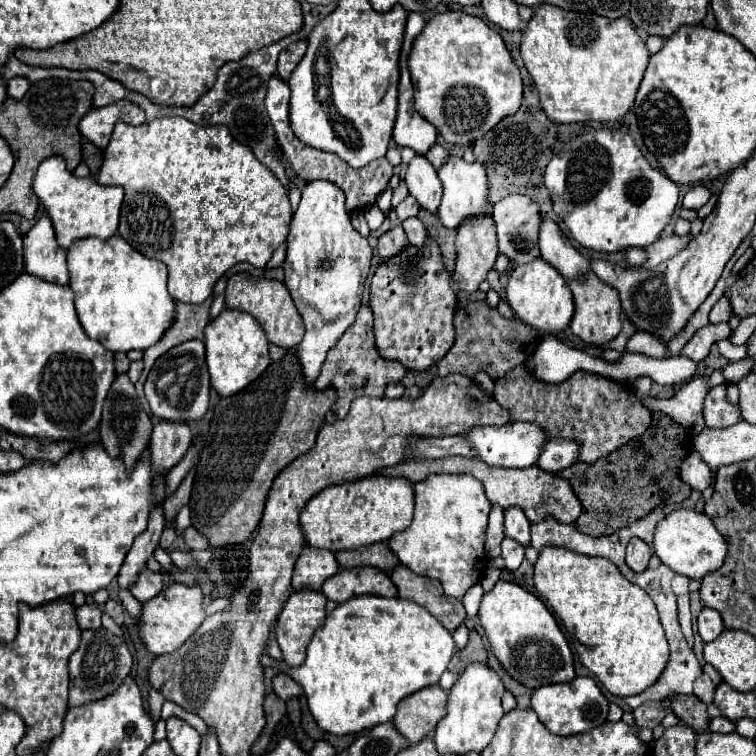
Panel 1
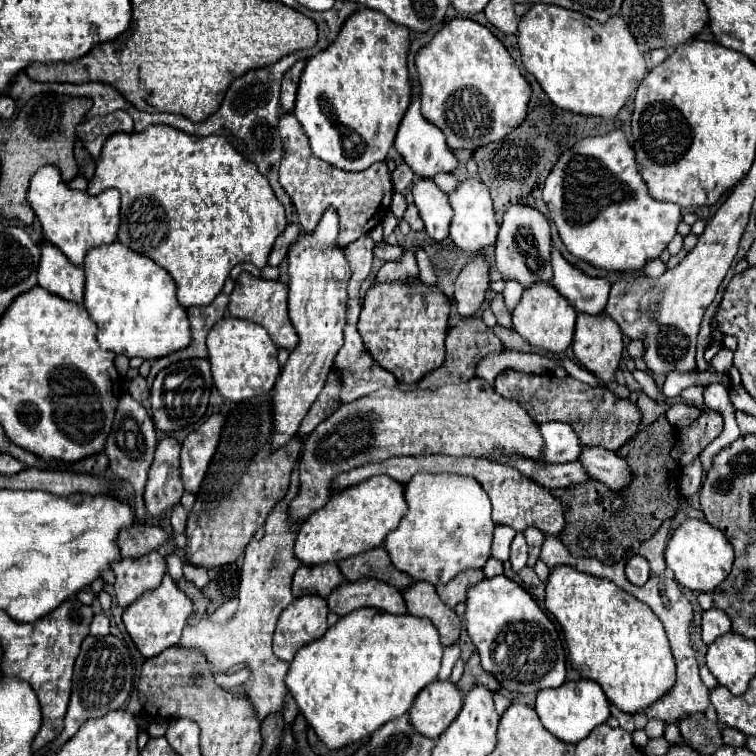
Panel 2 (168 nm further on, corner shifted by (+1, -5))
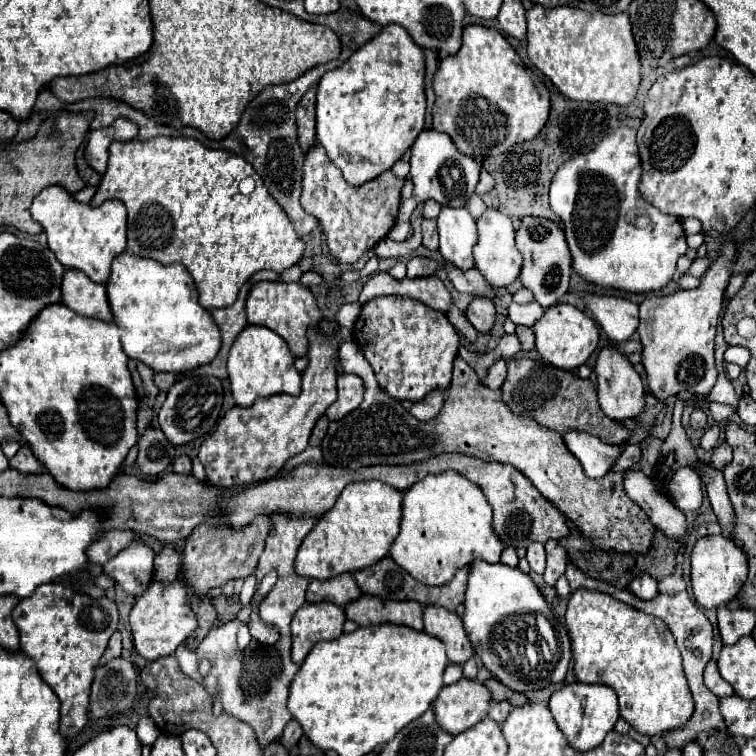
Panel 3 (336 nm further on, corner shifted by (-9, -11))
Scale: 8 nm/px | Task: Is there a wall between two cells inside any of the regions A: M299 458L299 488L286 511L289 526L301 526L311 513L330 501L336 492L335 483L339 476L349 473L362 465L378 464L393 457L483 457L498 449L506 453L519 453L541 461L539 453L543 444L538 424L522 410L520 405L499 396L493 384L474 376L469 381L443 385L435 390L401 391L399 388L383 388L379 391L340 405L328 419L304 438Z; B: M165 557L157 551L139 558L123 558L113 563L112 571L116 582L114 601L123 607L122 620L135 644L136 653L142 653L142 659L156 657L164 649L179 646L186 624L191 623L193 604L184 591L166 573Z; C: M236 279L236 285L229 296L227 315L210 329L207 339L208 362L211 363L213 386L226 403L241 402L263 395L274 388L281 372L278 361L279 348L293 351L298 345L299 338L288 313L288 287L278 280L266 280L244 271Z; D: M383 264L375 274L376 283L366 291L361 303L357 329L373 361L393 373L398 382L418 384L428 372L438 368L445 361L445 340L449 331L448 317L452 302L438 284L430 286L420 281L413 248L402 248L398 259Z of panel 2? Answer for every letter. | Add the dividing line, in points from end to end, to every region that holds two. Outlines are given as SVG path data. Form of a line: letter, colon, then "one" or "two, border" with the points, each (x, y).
A: one
B: two, border (167, 574), (153, 591), (142, 595), (125, 609)
C: two, border (227, 315), (257, 322), (278, 348)
D: two, border (418, 278), (410, 277), (405, 280), (376, 282)

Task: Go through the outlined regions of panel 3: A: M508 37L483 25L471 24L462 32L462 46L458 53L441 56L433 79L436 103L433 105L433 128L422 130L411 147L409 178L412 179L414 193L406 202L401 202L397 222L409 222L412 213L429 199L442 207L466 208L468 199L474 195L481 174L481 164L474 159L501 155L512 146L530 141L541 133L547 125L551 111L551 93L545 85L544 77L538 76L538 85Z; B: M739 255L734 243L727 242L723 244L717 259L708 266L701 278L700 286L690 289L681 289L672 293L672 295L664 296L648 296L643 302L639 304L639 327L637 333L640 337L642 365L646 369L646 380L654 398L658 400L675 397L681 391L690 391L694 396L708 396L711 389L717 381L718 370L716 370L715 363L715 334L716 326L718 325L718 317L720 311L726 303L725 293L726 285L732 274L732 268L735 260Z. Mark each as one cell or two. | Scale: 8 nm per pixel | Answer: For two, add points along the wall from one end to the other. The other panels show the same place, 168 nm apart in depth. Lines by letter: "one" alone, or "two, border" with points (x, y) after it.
A: two, border (433, 129), (445, 133), (462, 154), (466, 154), (473, 159)
B: one

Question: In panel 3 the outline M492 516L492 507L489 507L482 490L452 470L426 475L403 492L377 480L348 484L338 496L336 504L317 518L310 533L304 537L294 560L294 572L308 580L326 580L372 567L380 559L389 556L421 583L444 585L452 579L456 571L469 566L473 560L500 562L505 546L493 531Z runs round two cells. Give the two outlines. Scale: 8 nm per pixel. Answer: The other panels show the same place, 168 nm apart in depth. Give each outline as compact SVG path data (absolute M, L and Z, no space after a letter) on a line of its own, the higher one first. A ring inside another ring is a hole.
M455 471L426 475L424 479L408 487L403 491L402 510L400 534L390 546L389 557L421 583L431 586L444 585L452 579L456 571L469 566L471 561L476 559L487 563L500 562L505 546L493 531L492 507L489 507L488 500L484 498L479 487Z
M377 480L359 481L348 484L338 496L336 504L317 518L310 533L304 537L294 560L294 572L308 580L326 580L344 573L354 573L372 567L380 559L389 556L390 546L400 534L403 492Z

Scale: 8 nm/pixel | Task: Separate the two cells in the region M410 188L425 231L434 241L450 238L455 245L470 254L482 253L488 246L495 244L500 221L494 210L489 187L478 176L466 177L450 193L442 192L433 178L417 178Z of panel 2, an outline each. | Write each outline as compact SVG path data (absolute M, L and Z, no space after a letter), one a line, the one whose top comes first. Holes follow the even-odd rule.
M478 176L466 177L464 181L447 193L451 207L449 238L463 251L470 254L482 253L488 246L495 244L499 230L499 217L494 210L489 187Z
M417 178L411 185L413 203L423 219L425 231L434 241L449 238L451 207L447 193L442 192L433 178Z

